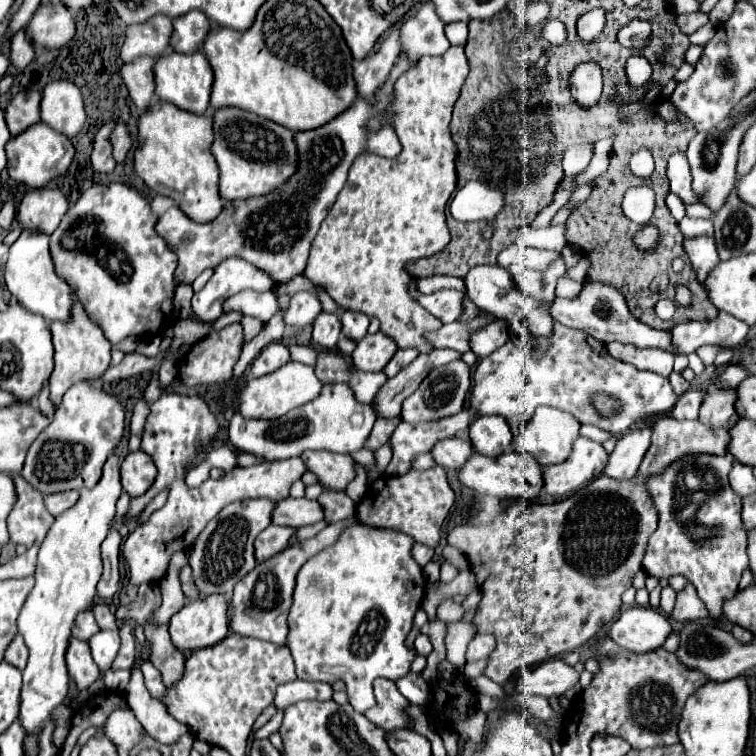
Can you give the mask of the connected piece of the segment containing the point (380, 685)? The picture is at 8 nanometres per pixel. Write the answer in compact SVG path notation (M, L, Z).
M377 678L373 682L373 688L375 688L377 706L367 710L365 716L383 730L395 730L395 728L409 726L409 720L403 714L407 700L399 694L395 682L391 682L387 678Z

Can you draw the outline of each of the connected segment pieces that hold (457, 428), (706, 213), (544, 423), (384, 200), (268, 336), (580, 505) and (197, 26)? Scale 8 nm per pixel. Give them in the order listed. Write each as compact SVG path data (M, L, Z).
M461 410L451 418L445 418L441 422L427 422L423 426L407 426L407 422L401 422L389 438L393 458L387 466L387 476L405 474L407 470L411 470L413 460L419 454L429 452L431 446L439 440L467 430L471 420L471 414L467 414L467 410Z
M701 203L685 204L685 206L687 212L686 215L689 217L710 219L713 215L711 210Z
M541 406L535 416L521 428L521 436L515 438L513 448L519 452L531 454L541 466L551 466L551 464L561 464L567 460L567 456L573 450L573 442L579 438L579 428L581 424L567 412L557 410L557 408L547 408Z
M451 46L443 56L423 56L413 68L409 68L397 82L395 82L395 104L391 122L395 132L399 134L403 152L397 158L385 160L375 154L359 156L351 170L345 188L339 192L333 210L321 222L321 230L317 232L309 264L305 268L305 276L319 284L327 294L335 300L341 308L359 310L363 314L371 314L381 320L381 332L393 338L399 348L415 346L421 352L427 352L427 342L423 342L423 334L427 330L437 330L441 326L439 318L429 316L419 302L411 296L409 286L411 282L417 284L417 292L431 294L441 288L463 286L463 280L451 276L431 276L431 278L415 278L407 272L407 264L433 256L441 252L451 236L445 222L445 206L453 188L457 186L457 172L455 172L455 158L457 158L457 144L451 138L449 122L451 110L455 100L459 98L459 90L469 74L469 62L463 52L463 46Z
M279 312L277 318L273 318L271 322L267 322L265 328L263 328L249 344L245 344L243 354L241 354L239 362L235 364L233 369L234 379L241 378L243 374L247 372L247 368L249 368L251 362L253 362L253 358L255 358L267 344L279 342L281 336L283 336L283 332L285 332L285 326L283 326L283 312Z
M665 416L655 422L651 446L639 466L639 474L633 480L615 482L613 478L599 476L595 482L587 484L567 500L555 504L513 504L489 524L455 526L447 534L447 544L465 554L481 590L481 602L473 618L475 634L491 634L497 640L483 674L497 684L505 684L513 672L523 666L539 664L577 650L579 646L587 644L607 622L611 622L621 610L621 594L631 586L635 572L641 570L647 538L651 532L655 532L655 508L651 508L647 490L643 490L643 474L663 470L667 462L673 462L679 458L679 454L687 454L687 450L725 454L727 444L727 428L713 430L699 420L685 422Z
M193 10L193 12L185 14L183 18L173 20L173 28L175 30L173 30L171 46L179 54L199 52L205 38L207 38L207 34L211 32L209 18L199 10Z

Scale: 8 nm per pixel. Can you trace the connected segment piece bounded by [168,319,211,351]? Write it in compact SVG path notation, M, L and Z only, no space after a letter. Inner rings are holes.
M190 319L179 321L174 327L174 335L168 351L182 345L191 345L207 337L211 332L210 324L201 324Z

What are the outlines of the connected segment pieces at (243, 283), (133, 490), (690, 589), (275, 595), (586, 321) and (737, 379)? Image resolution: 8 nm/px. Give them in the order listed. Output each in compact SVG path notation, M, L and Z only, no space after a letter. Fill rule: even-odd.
M227 258L215 268L213 278L205 284L203 290L193 294L191 310L197 320L211 322L209 318L217 318L223 314L223 302L241 292L241 290L271 290L273 282L259 272L259 268L243 262L239 258Z
M143 450L129 452L127 458L121 462L121 484L131 498L145 494L155 482L155 476L157 468L151 456L145 454Z
M687 586L683 592L677 594L677 604L671 612L671 618L677 622L695 622L708 616L708 611L701 598L697 596L695 586Z
M351 516L338 523L327 526L321 530L317 536L301 542L301 544L291 544L283 552L271 556L269 560L261 562L259 568L249 572L243 580L235 584L231 606L229 606L229 626L233 632L241 636L253 636L259 640L267 640L273 644L285 644L287 638L287 610L291 608L291 594L295 588L295 574L299 572L299 566L307 562L313 554L319 550L331 546L337 542L339 534L351 526L358 523L355 516Z
M589 278L583 282L583 290L579 292L577 298L573 298L573 300L555 298L555 302L551 306L551 318L557 322L563 322L565 326L573 326L577 330L587 330L587 334L591 334L593 338L597 338L605 344L625 342L625 344L635 344L639 348L661 348L661 350L673 352L671 338L667 332L649 328L643 322L639 322L637 318L633 318L623 294L617 288L603 284L603 282L593 282Z
M729 364L721 374L723 374L723 382L727 382L727 386L739 386L747 376L751 376L751 372L741 364Z

